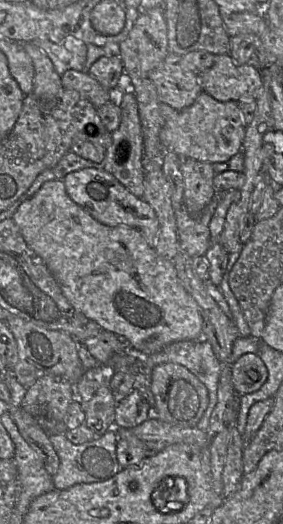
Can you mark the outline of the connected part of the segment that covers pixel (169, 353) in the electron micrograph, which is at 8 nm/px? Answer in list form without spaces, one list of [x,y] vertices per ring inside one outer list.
[[[204,333],[196,340],[183,340],[166,346],[163,350],[143,356],[143,374],[151,379],[152,369],[163,363],[177,363],[185,366],[205,384],[209,392],[209,404],[197,428],[207,431],[211,414],[218,400],[218,385],[222,364]]]

